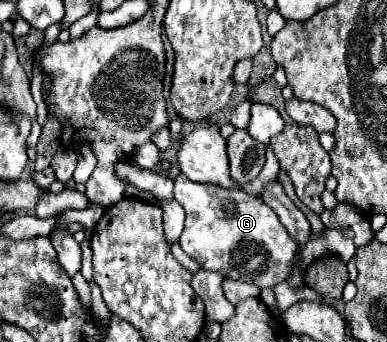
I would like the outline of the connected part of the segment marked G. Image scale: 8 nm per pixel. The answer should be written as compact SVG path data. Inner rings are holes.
M178 175L174 179L174 199L184 207L186 211L186 221L184 221L184 231L180 235L180 247L186 255L190 255L202 269L206 271L216 271L222 277L228 279L240 279L240 281L252 281L258 287L274 287L282 281L286 281L294 269L306 271L308 265L322 257L340 257L344 263L348 263L354 257L356 245L354 245L354 231L346 227L344 231L340 229L324 229L324 233L316 235L310 233L310 239L306 245L298 245L286 231L286 227L280 223L276 213L264 205L258 197L248 195L238 189L222 189L220 185L214 183L196 183L190 181L184 175Z

